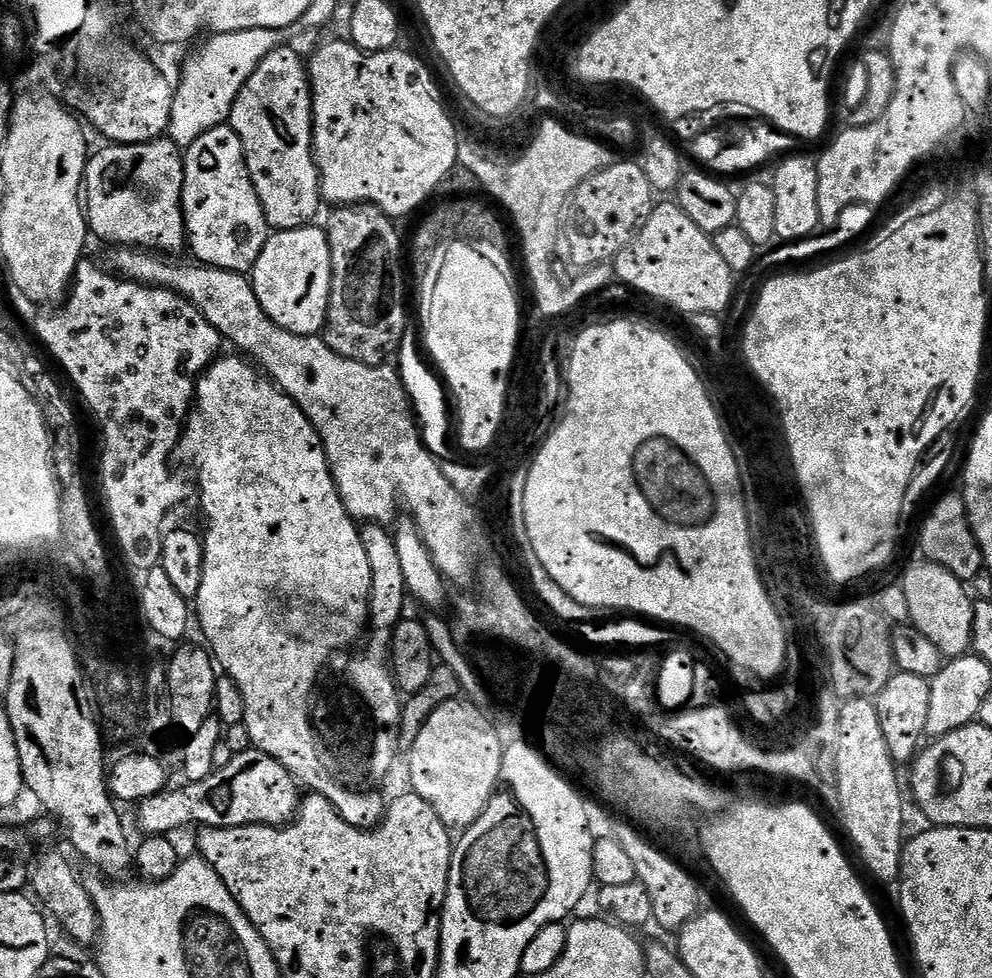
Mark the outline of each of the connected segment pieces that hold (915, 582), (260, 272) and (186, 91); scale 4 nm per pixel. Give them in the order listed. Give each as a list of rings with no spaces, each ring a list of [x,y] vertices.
[[[923,558],[917,560],[917,564],[910,565],[902,577],[906,603],[910,605],[911,627],[926,634],[946,658],[963,656],[972,646],[973,597],[970,592],[968,597],[965,581],[954,578],[950,570]]]
[[[305,226],[285,232],[273,231],[250,273],[254,294],[262,310],[266,310],[266,314],[278,326],[303,336],[317,335],[323,329],[328,322],[328,307],[330,306],[330,286],[332,285],[330,242],[327,231],[323,227],[316,227]]]
[[[274,28],[258,30],[238,30],[237,32],[221,32],[211,37],[212,41],[197,56],[192,56],[184,64],[184,73],[180,76],[180,84],[175,85],[176,97],[172,103],[172,121],[166,136],[177,148],[186,150],[206,130],[214,130],[225,123],[232,115],[232,107],[246,82],[266,54],[281,47],[281,33]]]

